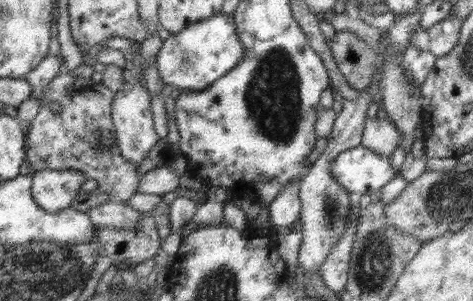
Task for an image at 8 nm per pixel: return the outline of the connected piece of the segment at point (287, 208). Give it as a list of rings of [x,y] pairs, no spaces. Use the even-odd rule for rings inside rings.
[[[298,178],[288,182],[276,194],[276,197],[268,205],[269,220],[278,234],[285,234],[299,219],[299,197],[297,196]]]

